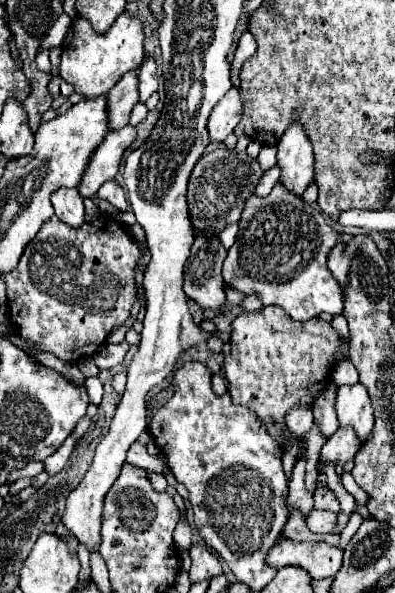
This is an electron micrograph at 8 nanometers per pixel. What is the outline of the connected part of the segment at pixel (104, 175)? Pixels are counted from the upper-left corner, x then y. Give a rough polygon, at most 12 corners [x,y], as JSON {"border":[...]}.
{"border":[[132,125],[110,131],[78,185],[92,197],[116,177],[134,139]]}

